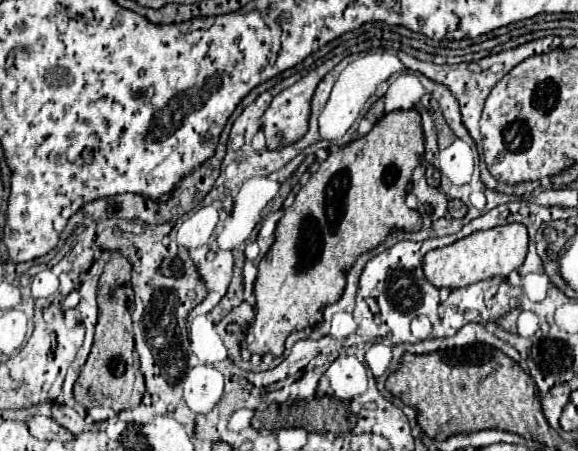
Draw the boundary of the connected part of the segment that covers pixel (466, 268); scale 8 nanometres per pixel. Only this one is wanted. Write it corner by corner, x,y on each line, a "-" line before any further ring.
517,222
497,226
491,230
479,230
449,246
427,252
423,258
423,272
425,278
435,288
449,288
449,290
469,286
493,276
507,278
509,272
519,270
519,266
523,264
523,258
527,254
527,242
529,242
527,228

